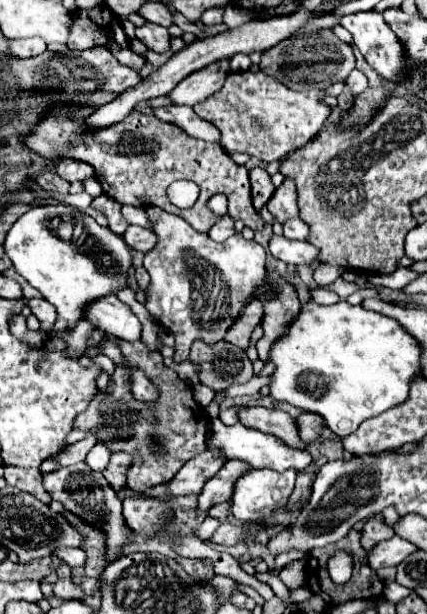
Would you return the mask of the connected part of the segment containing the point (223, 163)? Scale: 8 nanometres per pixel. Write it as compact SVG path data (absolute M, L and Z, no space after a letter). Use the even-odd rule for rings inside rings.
M49 102L49 112L33 126L27 136L21 136L19 140L45 160L75 158L91 164L105 194L117 200L119 204L131 204L141 208L159 206L165 212L181 216L195 230L209 232L211 226L219 220L219 216L209 210L207 202L215 194L225 194L229 202L227 214L233 220L241 220L247 228L255 232L263 228L263 220L251 204L249 172L245 166L235 164L221 148L221 144L191 138L179 126L161 122L155 116L147 116L137 110L131 112L127 120L121 120L111 128L87 128L85 120L91 110L95 108L81 106L77 102ZM175 180L191 180L201 188L195 208L177 210L165 198L167 186Z

